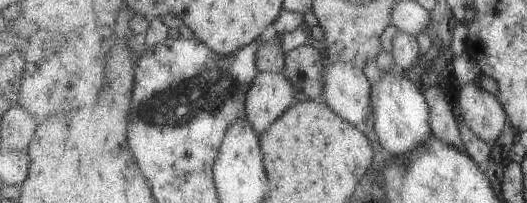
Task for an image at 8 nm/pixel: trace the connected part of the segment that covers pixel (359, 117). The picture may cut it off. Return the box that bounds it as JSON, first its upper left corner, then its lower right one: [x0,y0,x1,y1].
[321,61,373,126]

